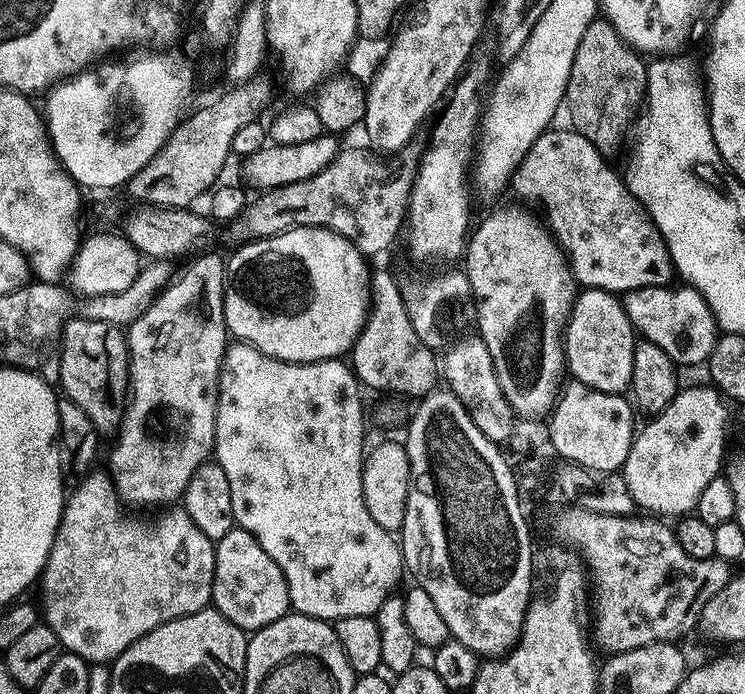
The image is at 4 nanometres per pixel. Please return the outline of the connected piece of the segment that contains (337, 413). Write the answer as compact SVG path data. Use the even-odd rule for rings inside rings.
M232 342L225 348L224 361L220 364L220 393L216 396L216 443L214 445L214 460L215 463L222 466L222 470L226 470L226 482L230 482L230 506L232 507L233 521L235 521L239 527L245 528L250 534L254 534L258 546L262 546L262 550L266 550L266 554L270 554L270 558L274 558L274 562L278 562L282 574L288 579L288 593L290 594L291 607L295 609L295 611L301 612L304 616L313 616L319 620L327 620L329 622L335 622L347 616L375 616L377 610L387 602L390 594L396 592L395 588L399 586L400 579L406 576L404 553L400 550L397 537L393 535L389 529L378 526L378 522L374 522L374 518L370 518L370 510L366 510L364 491L362 490L362 474L364 473L366 447L364 448L364 408L360 405L360 392L362 393L362 385L360 381L357 380L355 372L340 358L334 360L316 360L312 364L292 364L288 360L279 360L273 356L262 354L262 350L258 350L253 344Z

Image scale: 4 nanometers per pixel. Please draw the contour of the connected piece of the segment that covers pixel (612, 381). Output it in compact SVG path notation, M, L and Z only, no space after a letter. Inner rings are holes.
M584 288L572 305L568 330L563 337L566 368L579 383L599 392L624 394L629 391L638 343L623 303L613 293Z

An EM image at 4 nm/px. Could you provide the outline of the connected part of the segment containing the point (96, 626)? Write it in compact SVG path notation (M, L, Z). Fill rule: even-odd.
M92 470L83 477L84 480L76 489L71 489L70 495L64 502L64 513L60 519L60 525L56 531L56 537L52 543L52 549L48 555L48 561L44 564L44 571L38 581L40 588L40 600L44 603L44 612L42 608L43 623L48 625L50 630L60 639L61 649L74 653L92 666L104 666L109 662L116 660L122 655L128 647L138 638L150 634L158 626L170 622L174 618L182 618L194 614L198 610L209 607L212 604L212 583L214 582L214 566L216 565L216 550L214 542L194 526L190 514L184 511L183 507L172 506L161 516L152 516L147 520L144 516L131 516L124 512L125 505L122 503L122 497L116 490L116 482L107 471L96 472Z

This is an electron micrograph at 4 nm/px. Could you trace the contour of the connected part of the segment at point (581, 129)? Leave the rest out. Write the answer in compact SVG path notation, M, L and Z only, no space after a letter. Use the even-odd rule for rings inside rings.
M597 18L592 21L590 26L586 26L586 34L582 34L582 42L578 42L578 50L574 54L574 62L570 70L570 78L568 79L568 88L564 92L564 99L566 101L566 112L568 108L568 116L572 119L571 127L576 130L578 134L582 134L583 138L594 144L594 149L601 152L607 158L612 158L616 151L624 144L624 139L628 136L628 127L632 124L632 119L636 116L636 111L643 109L646 104L646 97L648 94L648 81L650 79L650 68L646 63L645 57L637 52L635 48L631 48L627 42L618 34L618 30L614 30L614 26L610 26L610 22L603 18Z

